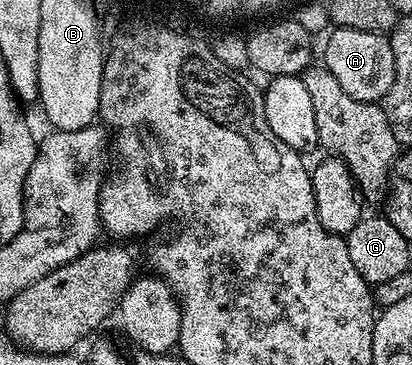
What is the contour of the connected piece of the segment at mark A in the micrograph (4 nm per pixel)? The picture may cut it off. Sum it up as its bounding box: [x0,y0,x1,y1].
[322,27,396,102]

